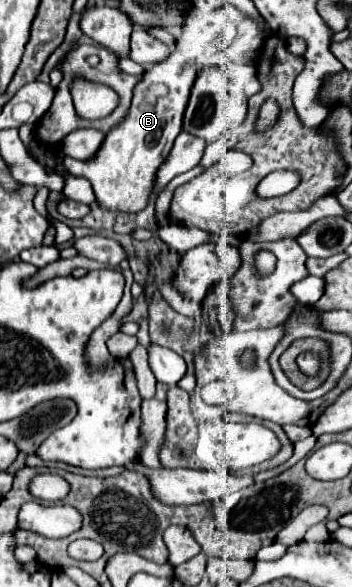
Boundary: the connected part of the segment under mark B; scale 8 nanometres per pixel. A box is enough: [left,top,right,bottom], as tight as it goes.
[64,18,226,212]

